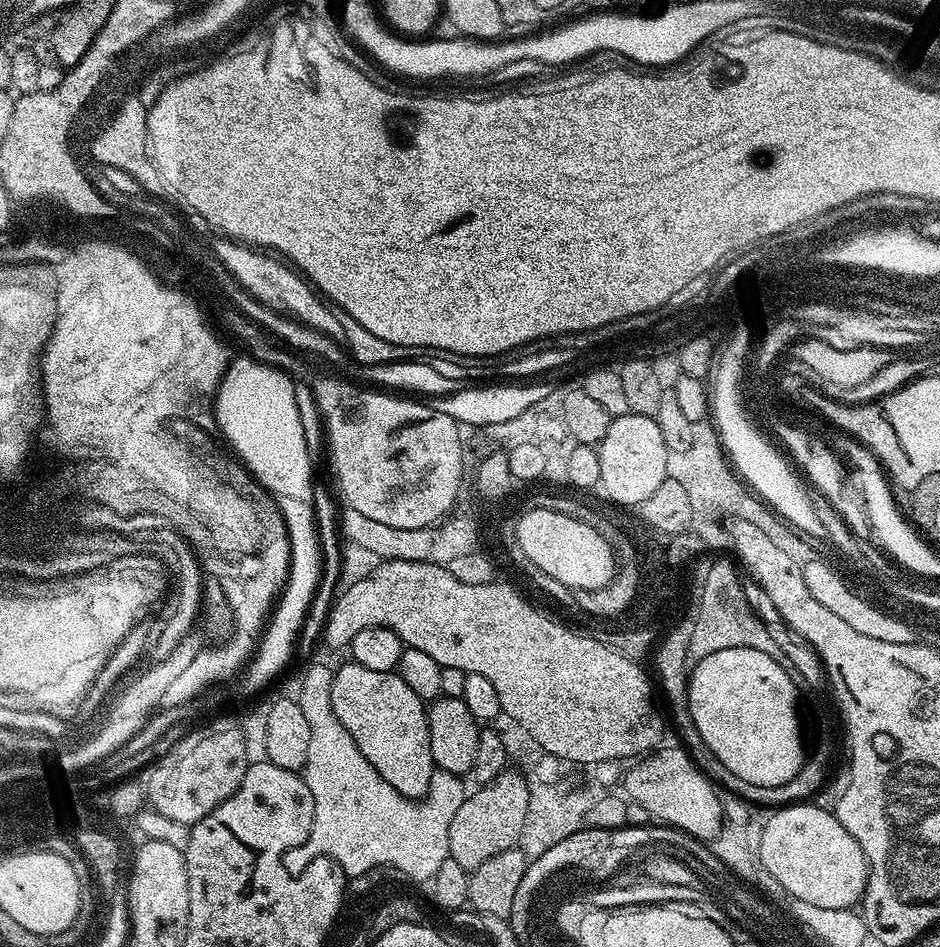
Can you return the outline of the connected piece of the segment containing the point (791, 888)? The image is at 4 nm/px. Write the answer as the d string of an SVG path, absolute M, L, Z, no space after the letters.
M797 802L773 812L776 813L762 824L761 861L770 876L777 880L779 887L794 898L830 910L859 905L864 887L868 885L868 863L862 854L862 846L850 838L846 826L838 822L836 815L819 809L813 802Z

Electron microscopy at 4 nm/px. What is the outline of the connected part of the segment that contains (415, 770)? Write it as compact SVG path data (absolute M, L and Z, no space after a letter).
M347 662L339 669L335 669L332 684L328 687L328 697L330 698L330 706L334 710L334 718L338 718L338 722L342 722L342 726L346 726L346 734L350 734L350 738L354 738L354 746L358 746L358 750L362 750L362 758L366 758L366 762L370 762L370 766L374 766L374 770L378 770L378 774L382 774L382 778L386 778L386 782L390 782L390 786L394 786L394 790L398 790L403 796L407 796L410 800L419 800L428 793L430 786L430 778L434 771L432 755L430 754L430 730L428 729L428 709L425 701L418 698L418 694L414 694L414 690L410 690L410 686L406 686L406 682L402 682L402 678L395 671L383 672L382 670L366 670L366 666L355 662Z

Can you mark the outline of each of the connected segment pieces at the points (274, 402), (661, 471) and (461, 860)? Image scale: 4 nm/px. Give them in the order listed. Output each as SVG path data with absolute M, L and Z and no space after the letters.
M243 356L244 358L236 357L229 363L227 371L224 372L223 378L220 380L219 390L216 392L216 401L213 404L213 417L214 421L216 420L221 432L226 436L227 440L232 444L233 448L236 450L235 455L239 458L239 461L247 468L252 477L254 477L271 495L275 496L276 488L274 488L274 480L272 480L272 474L294 474L294 478L298 478L296 474L306 474L306 478L314 478L314 466L310 462L310 457L312 457L312 452L307 446L307 441L305 439L305 432L303 430L303 424L300 422L300 416L298 414L298 408L296 406L295 400L295 390L294 383L295 381L290 377L290 375L269 364L262 363L259 360L255 360L251 356Z
M617 416L612 425L606 430L606 434L600 439L598 445L600 454L600 483L599 487L616 504L635 504L641 506L662 485L662 482L670 476L670 453L666 442L662 438L662 430L656 425L651 416Z
M505 770L492 783L477 787L476 793L465 795L462 806L454 810L448 827L448 855L458 866L466 869L482 866L490 858L517 847L523 833L527 807L530 806L532 788L523 771Z

